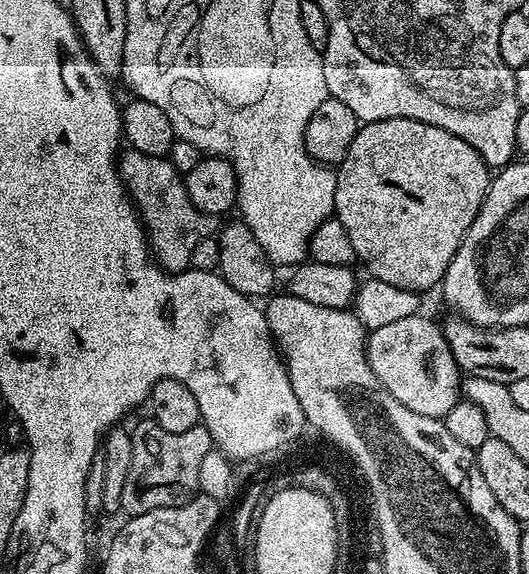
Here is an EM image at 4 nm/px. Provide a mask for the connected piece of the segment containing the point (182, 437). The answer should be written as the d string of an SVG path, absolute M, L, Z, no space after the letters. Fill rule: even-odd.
M145 418L136 429L131 429L130 435L130 474L126 474L126 487L123 488L120 499L125 517L182 506L200 492L198 469L202 458L206 458L206 454L214 448L210 430L203 423L174 434L174 430L162 430L162 426L158 426L155 420Z

